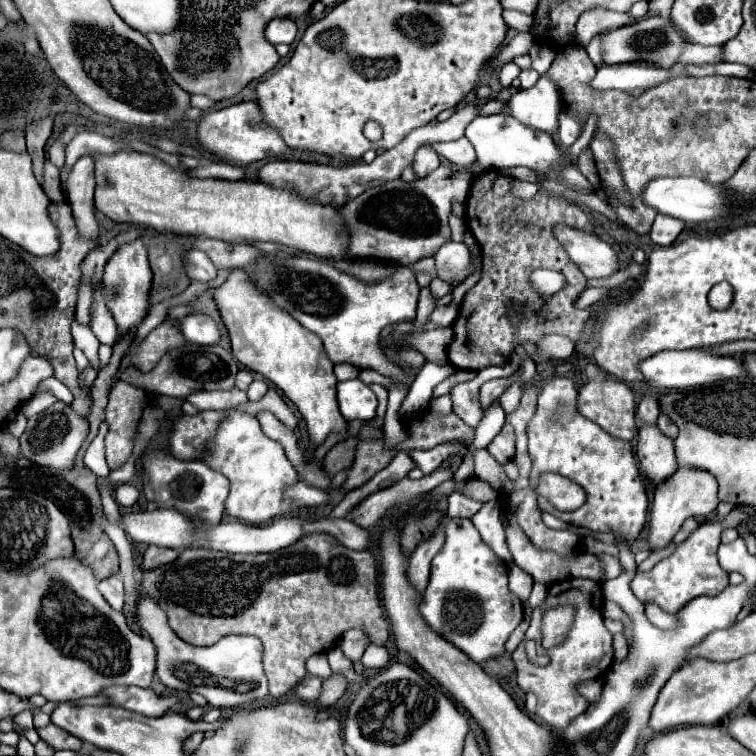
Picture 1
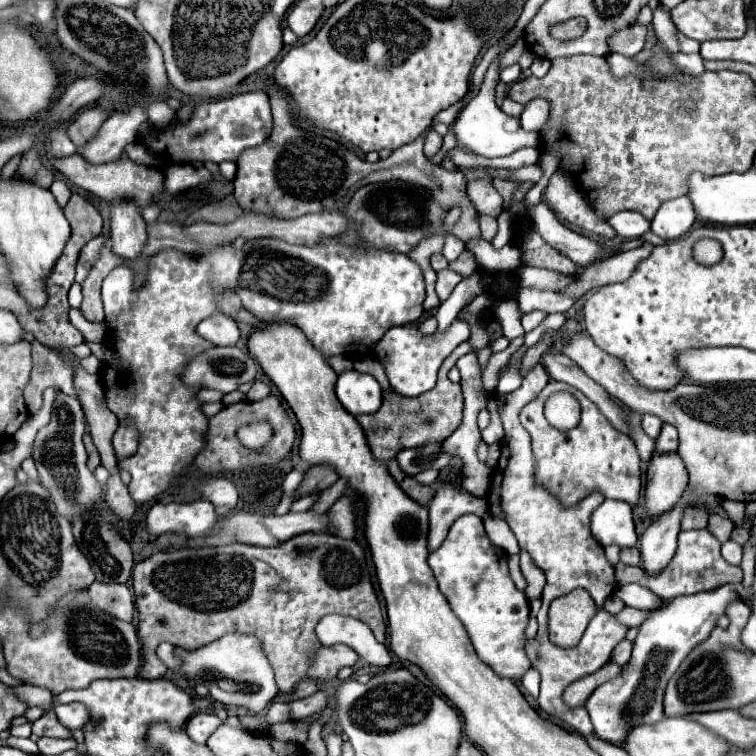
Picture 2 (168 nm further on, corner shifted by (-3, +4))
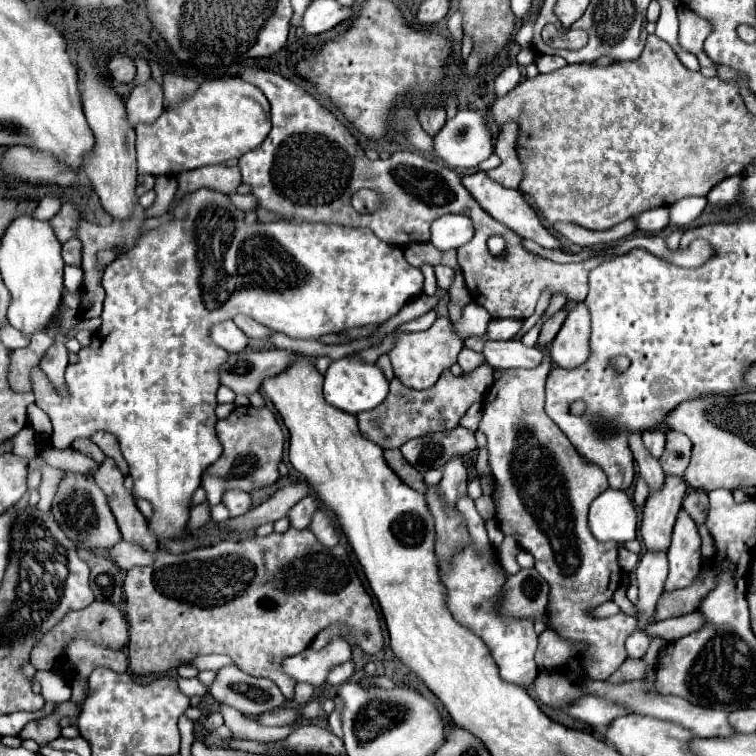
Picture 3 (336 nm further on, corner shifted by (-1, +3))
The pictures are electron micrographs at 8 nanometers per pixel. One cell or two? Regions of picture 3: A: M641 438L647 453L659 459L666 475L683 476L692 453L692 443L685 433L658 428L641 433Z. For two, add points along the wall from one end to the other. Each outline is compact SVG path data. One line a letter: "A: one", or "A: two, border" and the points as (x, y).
A: two, border (666, 429), (664, 432), (664, 448), (659, 458)

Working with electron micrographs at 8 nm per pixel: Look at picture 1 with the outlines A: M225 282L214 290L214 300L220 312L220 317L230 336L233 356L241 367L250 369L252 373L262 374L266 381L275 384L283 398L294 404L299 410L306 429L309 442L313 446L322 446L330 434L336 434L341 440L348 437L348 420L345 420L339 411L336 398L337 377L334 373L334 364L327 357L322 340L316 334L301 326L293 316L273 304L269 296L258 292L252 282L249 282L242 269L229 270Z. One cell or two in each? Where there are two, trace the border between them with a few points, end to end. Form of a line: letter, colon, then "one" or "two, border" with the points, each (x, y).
A: one

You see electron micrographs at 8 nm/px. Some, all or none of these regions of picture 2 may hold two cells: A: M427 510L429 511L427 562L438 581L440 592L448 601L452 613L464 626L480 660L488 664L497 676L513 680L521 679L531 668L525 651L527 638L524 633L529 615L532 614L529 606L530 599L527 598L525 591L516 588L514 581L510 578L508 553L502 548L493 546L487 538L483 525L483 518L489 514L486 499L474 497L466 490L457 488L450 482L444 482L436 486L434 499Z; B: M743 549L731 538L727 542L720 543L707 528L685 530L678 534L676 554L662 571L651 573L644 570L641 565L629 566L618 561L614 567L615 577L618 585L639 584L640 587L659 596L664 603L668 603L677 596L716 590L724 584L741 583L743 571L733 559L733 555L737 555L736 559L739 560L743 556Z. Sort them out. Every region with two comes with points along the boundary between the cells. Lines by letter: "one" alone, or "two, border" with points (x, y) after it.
A: two, border (482, 519), (473, 513), (460, 515), (451, 524), (447, 536), (440, 545), (429, 553)
B: two, border (721, 543), (719, 546), (721, 555), (728, 562), (735, 563)

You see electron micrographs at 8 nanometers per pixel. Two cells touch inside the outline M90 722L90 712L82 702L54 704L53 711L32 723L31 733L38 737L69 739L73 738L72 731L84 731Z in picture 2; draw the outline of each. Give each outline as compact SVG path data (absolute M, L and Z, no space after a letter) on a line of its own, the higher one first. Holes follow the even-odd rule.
M70 702L64 704L54 704L53 712L56 713L57 720L64 727L74 730L83 730L91 722L91 715L88 707L82 702Z
M53 711L44 713L41 718L33 722L31 733L38 737L73 738L72 731L57 720L56 713Z

